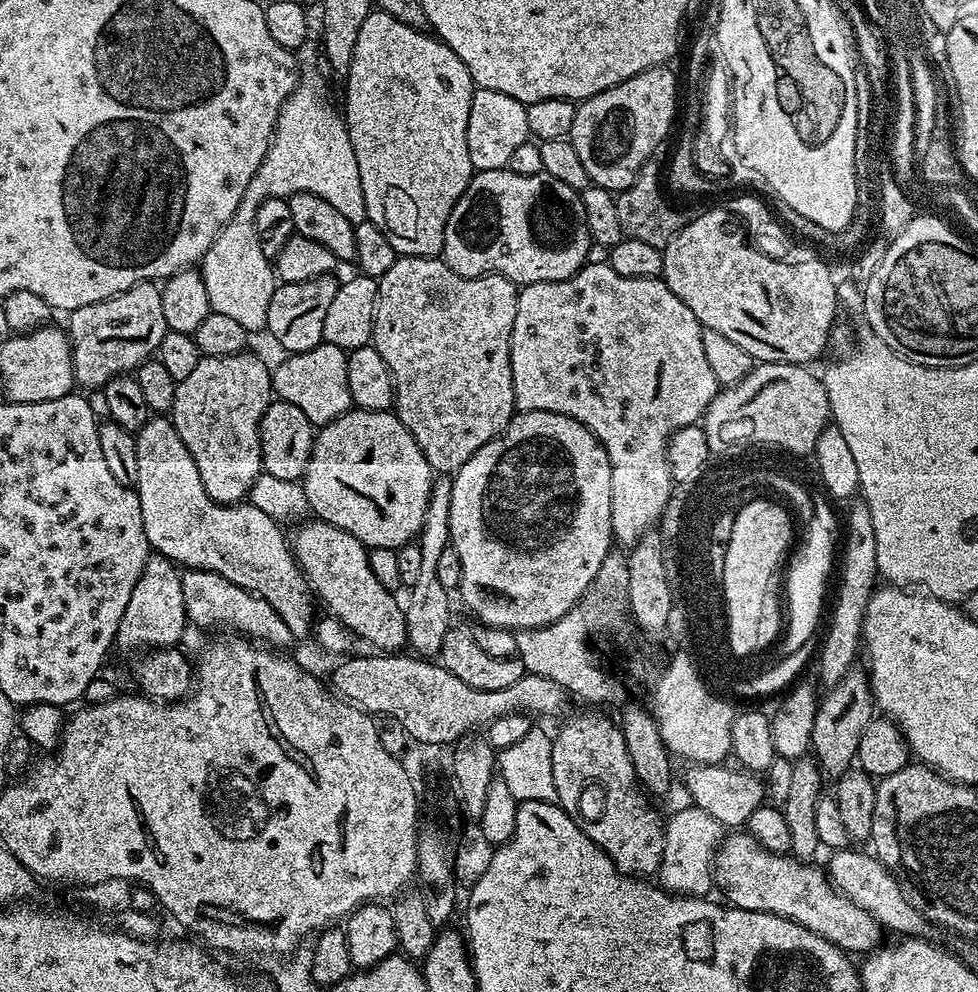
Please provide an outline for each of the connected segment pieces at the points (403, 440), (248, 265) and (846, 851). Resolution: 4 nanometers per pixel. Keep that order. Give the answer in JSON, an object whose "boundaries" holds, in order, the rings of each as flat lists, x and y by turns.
{"boundaries":[[[356,408,351,412,342,414,338,418,334,418,334,422,323,425,316,432,316,441,312,447,310,462,306,466,302,481,311,515,315,519,326,521,330,526,338,526,338,530,346,530,350,534,354,534,354,538,358,538,358,542,362,542,364,547,369,550,374,548,398,549,404,544,413,543,419,537,420,531,424,528,426,508,432,497,433,483,434,473,430,462,426,462,426,454,422,454,418,442,414,442,414,434,410,434,410,430,406,430,406,426,402,426,402,422,397,418,395,411,367,412,364,408]],[[308,72,305,76,303,73,299,77,296,89,288,95,278,114,276,129,266,150,266,158,262,158,262,166,254,170,254,178,250,178,250,186,246,186,246,194,242,194,242,202,238,202,238,210,234,210,230,222,226,222,224,229,216,235,202,261,202,275,212,311,235,318,250,334,256,334,259,328,260,331,267,329,270,298,278,287,273,261,262,254,256,233,256,211,260,203,269,198,287,198,295,192,313,192,318,198,330,202,338,214,346,214,354,226,366,218,362,178,358,178,358,158,354,158,354,146,350,146,350,134,341,109,328,104,327,92,328,84,318,73]],[[851,847,842,848,831,853,832,856,826,863,826,871,835,887,844,893,844,897,857,904,862,910,880,921,885,929,893,928,900,932,904,938,928,938,934,932,933,925,929,924,919,907,908,901,906,893,900,889,900,884,895,880,893,869,887,868,875,855,864,852,852,852]]]}

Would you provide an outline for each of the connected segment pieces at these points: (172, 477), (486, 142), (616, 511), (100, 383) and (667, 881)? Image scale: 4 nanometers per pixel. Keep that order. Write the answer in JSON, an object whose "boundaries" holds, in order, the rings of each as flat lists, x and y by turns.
{"boundaries":[[[160,414,153,415,146,426,135,433,135,437,138,446,138,482,134,487,142,506,142,526,146,530,149,549,185,569,200,569,221,575,234,586,244,588,268,602,278,617,286,622,295,638,302,638,307,632,309,635,317,619,318,604,304,571,296,563,289,537,284,537,285,529,249,502,213,502,206,494,206,486,202,486,202,477,198,474,198,466,194,466,194,458,190,458,190,450,186,450,186,442,178,438,178,430,171,419]],[[476,88,470,102,470,118,466,126,466,146,470,150,470,162,476,172,506,168,517,146,529,143,526,126,526,105,502,94,498,90]],[[585,263,570,278,558,282,538,282,525,284,519,289,514,314,514,330,510,338,510,370,514,378,514,402,517,412,553,412,566,414,582,426,586,426,598,438,598,442,606,450,606,458,610,458,610,510,612,511,612,534,615,543,620,546,636,544,643,536,659,525,664,507,674,491,670,466,667,460,668,440,680,428,690,427,703,421,704,412,716,397,718,385,714,373,706,363,706,350,702,350,702,334,704,328,700,319,670,290,663,279,657,278,622,278,618,270,607,263]],[[155,283,136,284,130,290,117,296,94,302,90,306,78,306,78,310,67,313,66,331,72,344,72,375,77,385,85,384,88,388,103,389,105,384,135,373,142,361,149,359,159,349,162,338,169,331,166,317,162,315,162,294]],[[696,805,671,813,665,823,663,858,656,875,659,885,677,895,705,897,714,886,716,849,723,837,723,825]]]}

